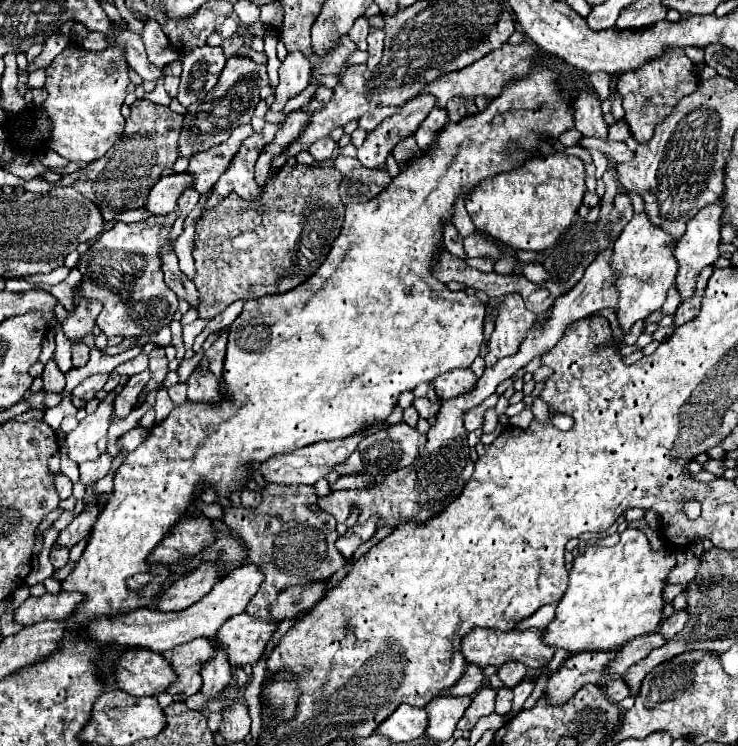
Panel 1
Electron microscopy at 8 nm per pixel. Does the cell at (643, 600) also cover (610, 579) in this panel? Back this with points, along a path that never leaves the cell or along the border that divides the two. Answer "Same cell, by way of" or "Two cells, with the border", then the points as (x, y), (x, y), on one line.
Same cell, by way of (628, 581)

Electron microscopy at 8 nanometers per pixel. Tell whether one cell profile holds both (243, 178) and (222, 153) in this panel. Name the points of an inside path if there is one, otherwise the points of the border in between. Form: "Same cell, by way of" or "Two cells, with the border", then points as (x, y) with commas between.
Two cells, with the border (213, 188), (221, 174), (226, 172), (226, 169), (231, 165), (233, 158), (241, 149), (241, 144), (244, 144), (245, 140), (254, 133)

